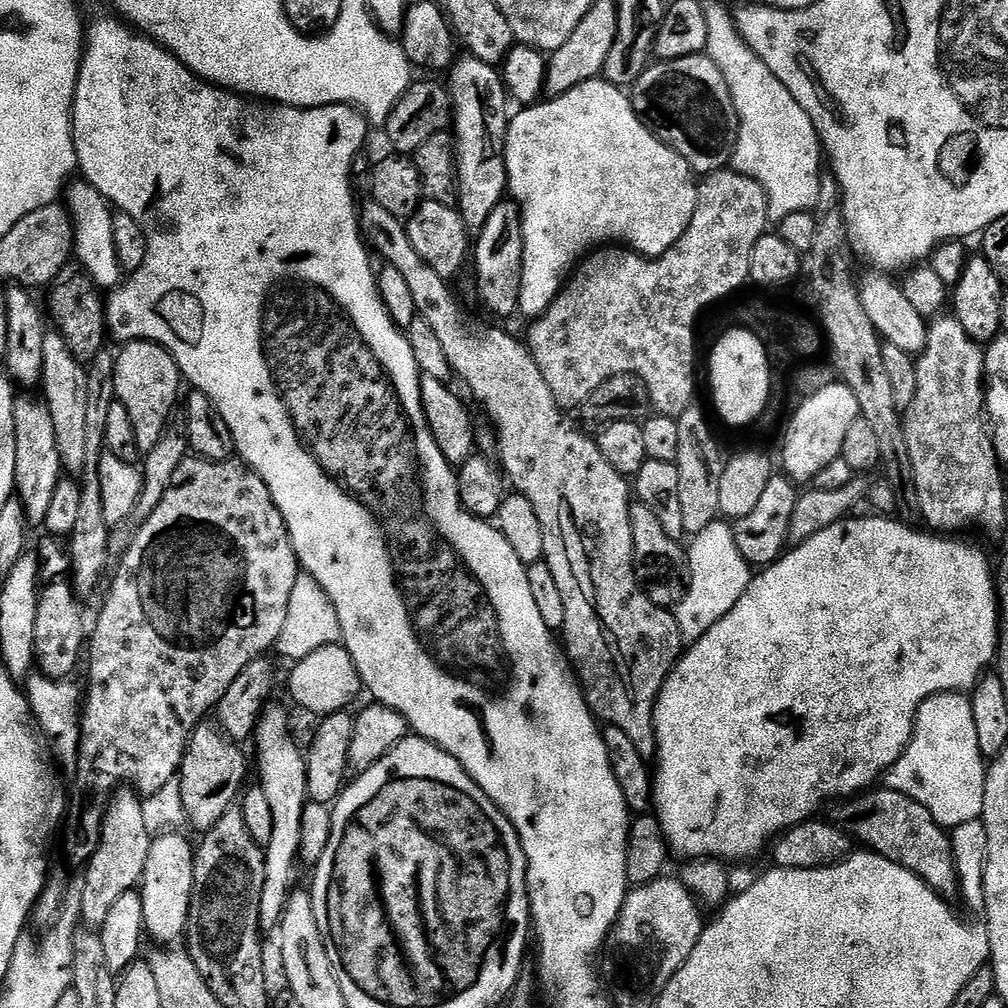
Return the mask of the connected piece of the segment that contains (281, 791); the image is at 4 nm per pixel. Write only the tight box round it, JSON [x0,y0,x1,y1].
[255,707,308,930]

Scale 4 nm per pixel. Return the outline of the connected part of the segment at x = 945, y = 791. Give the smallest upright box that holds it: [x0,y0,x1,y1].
[886,692,986,830]

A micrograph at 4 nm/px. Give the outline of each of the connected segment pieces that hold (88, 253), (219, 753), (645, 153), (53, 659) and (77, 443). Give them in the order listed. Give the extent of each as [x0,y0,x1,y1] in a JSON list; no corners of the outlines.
[[66,178,122,289],[178,722,248,830],[504,78,698,318],[34,579,86,680],[42,330,86,474]]

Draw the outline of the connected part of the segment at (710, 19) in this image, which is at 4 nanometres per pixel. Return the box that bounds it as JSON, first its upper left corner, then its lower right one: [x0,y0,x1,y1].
[706,4,822,226]

